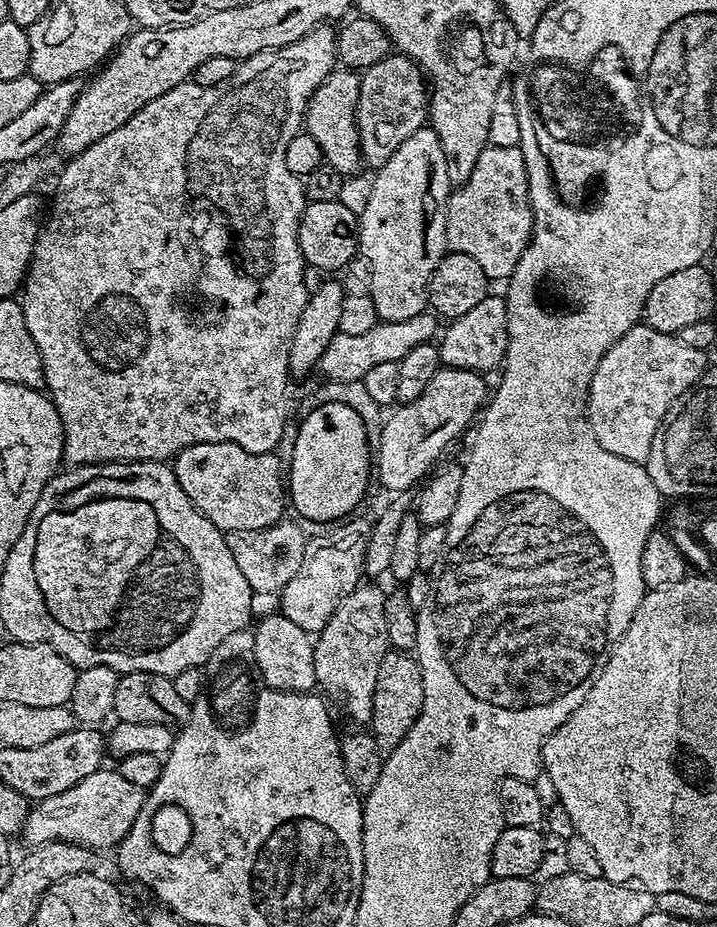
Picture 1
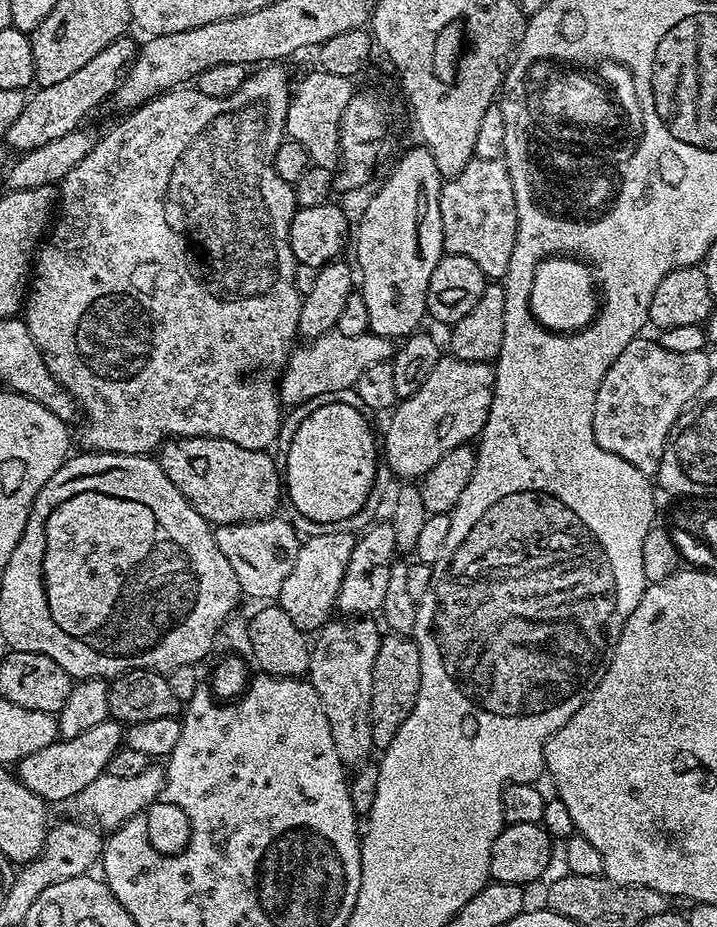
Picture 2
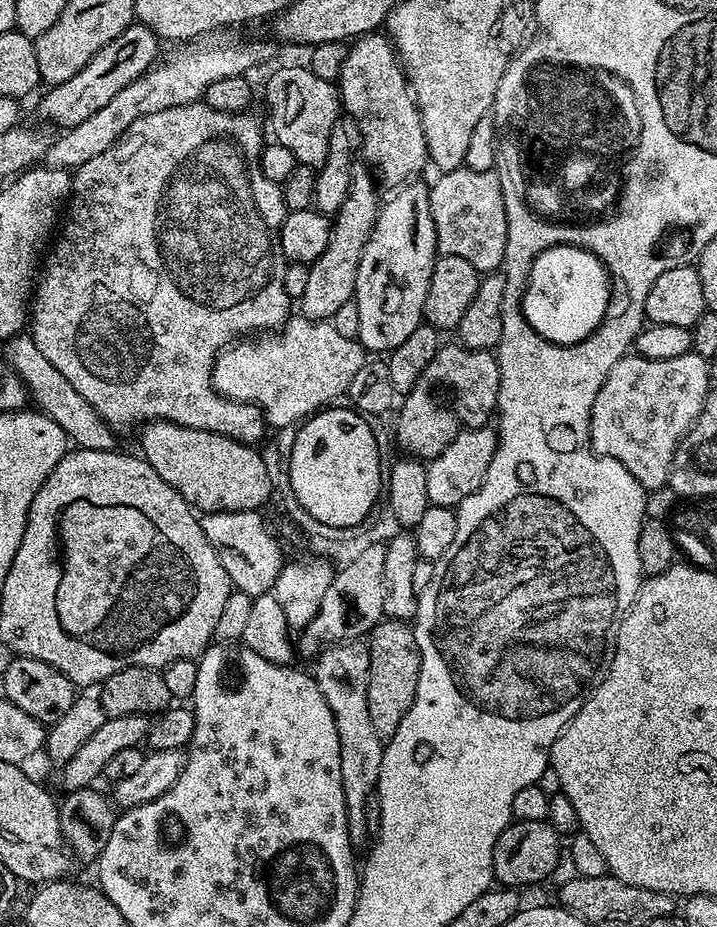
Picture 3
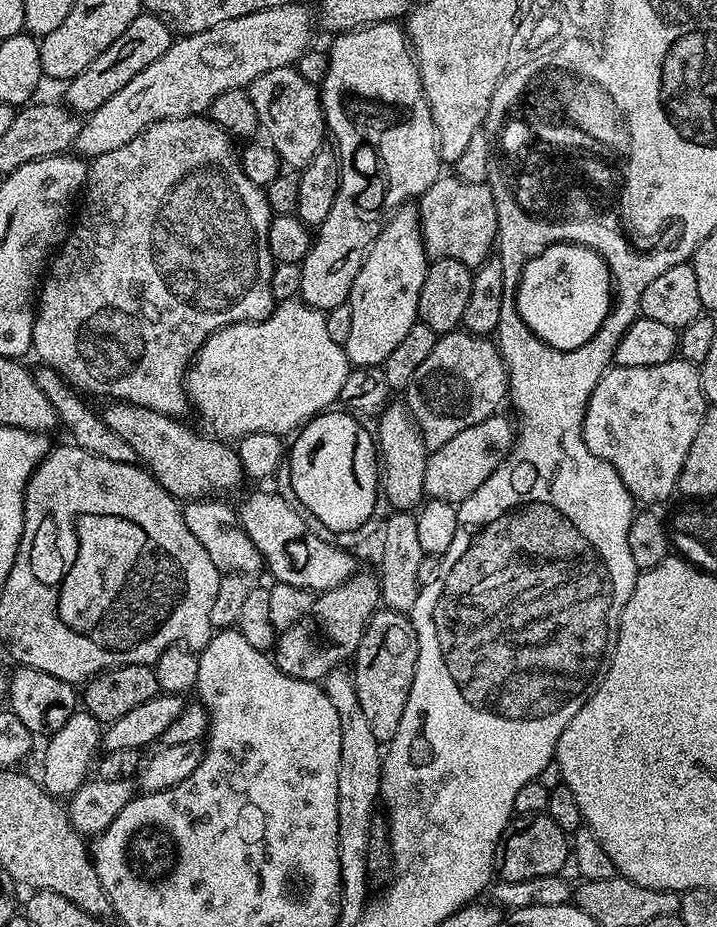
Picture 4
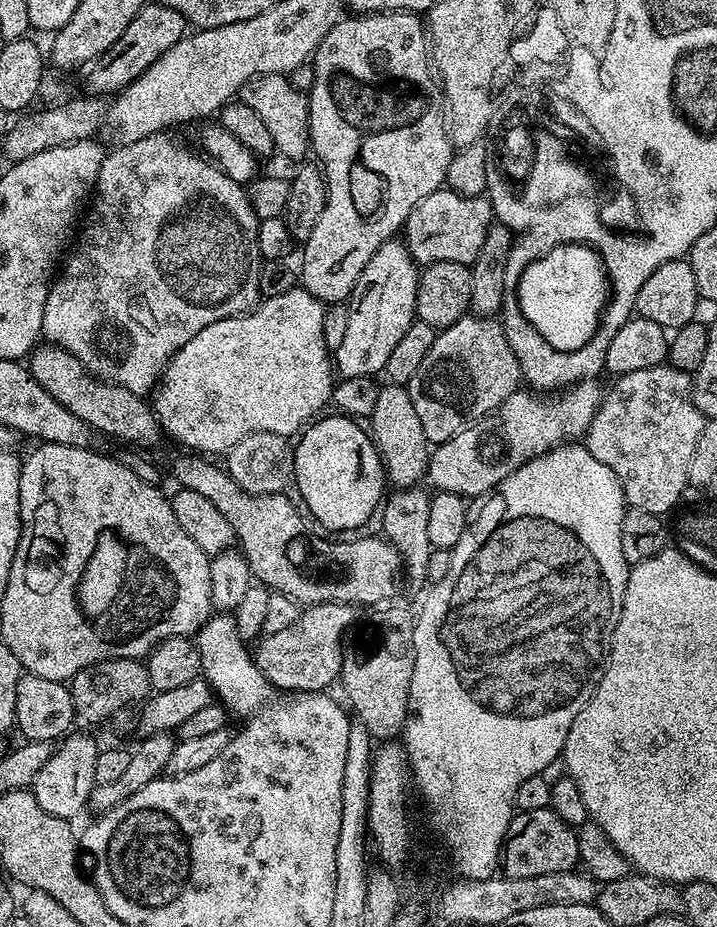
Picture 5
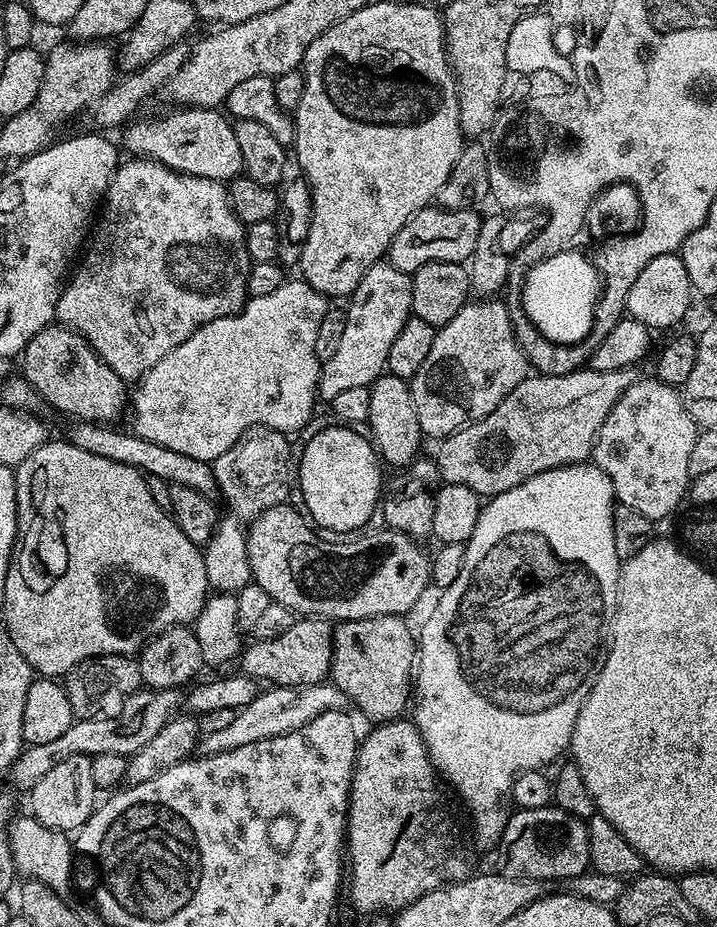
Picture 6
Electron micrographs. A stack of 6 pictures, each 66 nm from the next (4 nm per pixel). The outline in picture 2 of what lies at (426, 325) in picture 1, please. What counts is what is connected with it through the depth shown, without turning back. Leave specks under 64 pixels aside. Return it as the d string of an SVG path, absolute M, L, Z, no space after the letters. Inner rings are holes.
M333 330L325 336L309 339L305 344L308 344L305 348L297 347L289 355L288 363L278 380L278 391L285 405L304 404L307 400L319 401L331 397L328 396L331 392L355 389L362 370L389 363L394 355L393 341L387 336L374 336L369 331L363 332L358 338L346 338L346 334Z

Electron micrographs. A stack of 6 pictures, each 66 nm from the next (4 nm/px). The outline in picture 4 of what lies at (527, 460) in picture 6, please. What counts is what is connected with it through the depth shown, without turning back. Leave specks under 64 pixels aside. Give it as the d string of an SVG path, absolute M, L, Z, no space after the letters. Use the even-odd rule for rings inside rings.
M497 414L478 422L478 426L466 426L462 434L454 434L450 442L431 449L426 462L425 493L433 500L441 500L447 504L459 506L498 466L508 459L512 445L516 442L517 429L503 414Z

